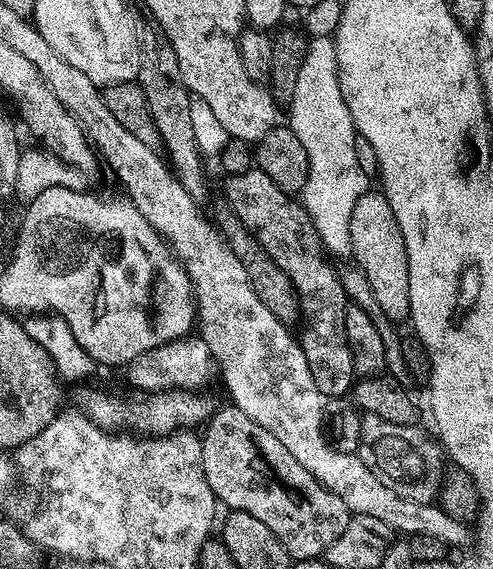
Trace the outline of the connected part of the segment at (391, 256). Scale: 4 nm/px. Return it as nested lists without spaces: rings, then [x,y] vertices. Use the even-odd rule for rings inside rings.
[[[368,190],[353,206],[350,218],[350,255],[360,268],[373,290],[377,304],[391,323],[401,324],[410,317],[408,251],[401,228],[397,225],[393,208],[382,191]]]

